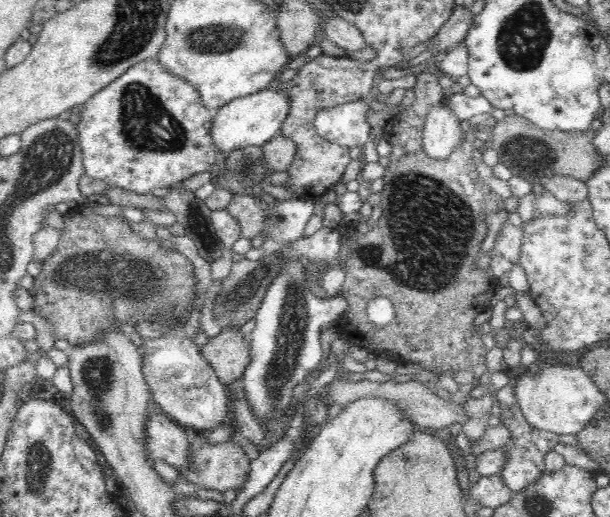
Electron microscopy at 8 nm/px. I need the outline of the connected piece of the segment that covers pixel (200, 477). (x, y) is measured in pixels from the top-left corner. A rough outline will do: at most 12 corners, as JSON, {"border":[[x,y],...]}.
{"border":[[192,433],[178,476],[221,493],[245,486],[251,461],[231,440]]}

